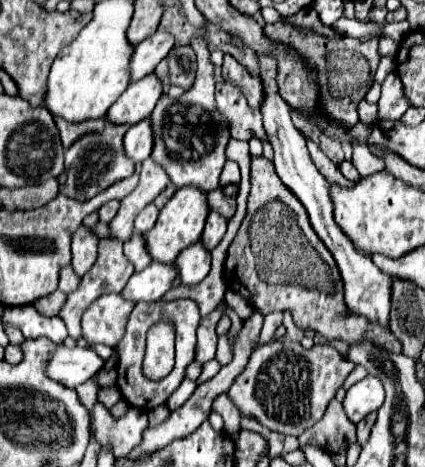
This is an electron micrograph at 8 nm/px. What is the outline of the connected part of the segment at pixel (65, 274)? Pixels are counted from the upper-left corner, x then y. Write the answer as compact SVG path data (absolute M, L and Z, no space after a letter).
M63 268L61 270L61 280L59 280L59 290L63 290L65 294L71 294L79 288L81 278L75 276L75 272L71 268Z

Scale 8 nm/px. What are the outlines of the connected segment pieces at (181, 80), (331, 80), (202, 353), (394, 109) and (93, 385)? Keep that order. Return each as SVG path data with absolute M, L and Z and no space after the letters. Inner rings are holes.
M175 46L167 54L167 62L169 62L169 82L189 90L193 84L193 78L195 78L195 70L197 70L197 60L195 60L193 48Z
M267 24L265 34L273 40L279 40L287 46L293 46L295 50L299 50L299 54L305 58L305 62L309 66L315 66L319 70L319 86L321 86L321 108L335 118L337 122L345 124L345 126L353 126L359 120L357 114L357 104L365 98L367 90L373 84L373 74L379 66L381 54L379 54L379 38L371 38L371 40L355 40L355 38L347 38L343 36L341 40L331 40L307 30L297 30L293 26L287 24Z
M217 308L215 312L211 312L207 318L201 320L199 330L197 330L197 352L195 352L195 360L199 360L201 364L215 358L215 348L217 348L217 334L215 334L215 326L221 318L221 308Z
M391 72L385 82L381 84L381 98L379 98L379 120L398 121L401 114L407 110L407 96L397 72Z
M91 378L91 380L83 382L83 384L79 384L77 392L79 392L79 396L81 396L83 404L85 404L85 406L91 410L91 408L93 408L93 404L95 404L95 400L97 400L97 392L99 392L97 378Z

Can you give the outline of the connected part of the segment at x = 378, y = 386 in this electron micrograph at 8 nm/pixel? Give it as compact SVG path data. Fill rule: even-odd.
M365 376L357 384L353 384L347 390L347 396L343 400L343 408L347 416L357 424L363 420L369 412L377 410L383 404L383 384L375 376Z

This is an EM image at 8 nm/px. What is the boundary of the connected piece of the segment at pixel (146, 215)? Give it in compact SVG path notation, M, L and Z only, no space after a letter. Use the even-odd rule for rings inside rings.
M147 204L147 208L143 208L135 220L135 230L137 232L147 232L155 226L157 222L157 216L159 216L159 210L155 204Z

